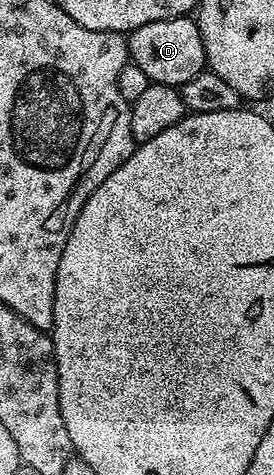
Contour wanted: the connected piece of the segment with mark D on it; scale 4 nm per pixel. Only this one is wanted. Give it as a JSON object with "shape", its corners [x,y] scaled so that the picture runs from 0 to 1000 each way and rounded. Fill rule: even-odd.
{"shape":[[[708,38],[544,44],[544,53],[515,53],[474,65],[460,84],[474,131],[493,133],[500,145],[518,145],[529,162],[544,162],[558,175],[650,187],[675,179],[675,171],[704,171],[704,162],[719,162],[719,154],[755,141],[748,95],[726,51]]]}

